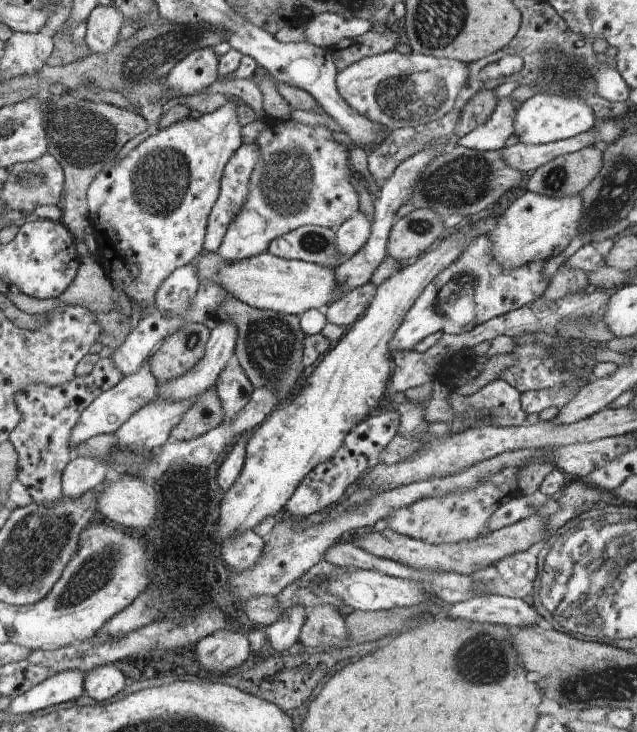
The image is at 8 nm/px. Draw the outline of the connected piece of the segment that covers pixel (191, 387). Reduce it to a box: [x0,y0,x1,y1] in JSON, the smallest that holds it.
[155,322,238,400]

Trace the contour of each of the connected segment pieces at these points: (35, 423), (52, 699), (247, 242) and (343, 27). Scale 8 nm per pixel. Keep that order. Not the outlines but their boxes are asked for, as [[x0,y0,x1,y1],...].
[[9,358,123,506],[7,670,86,716],[217,117,358,262],[306,14,372,49]]

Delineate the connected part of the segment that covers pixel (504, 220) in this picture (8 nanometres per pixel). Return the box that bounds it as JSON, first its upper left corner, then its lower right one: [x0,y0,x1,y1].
[489,189,585,268]

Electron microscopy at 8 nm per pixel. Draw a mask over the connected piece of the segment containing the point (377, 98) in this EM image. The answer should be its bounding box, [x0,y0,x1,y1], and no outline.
[337,51,470,131]

